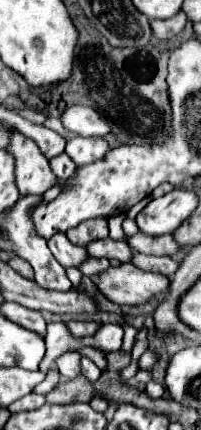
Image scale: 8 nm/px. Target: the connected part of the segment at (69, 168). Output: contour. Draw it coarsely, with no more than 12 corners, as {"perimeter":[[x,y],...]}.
{"perimeter":[[65,152],[52,158],[58,178],[66,180],[76,168]]}

